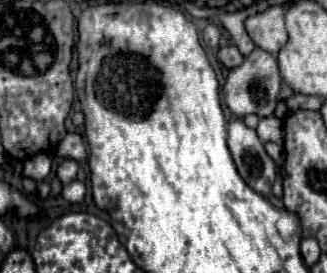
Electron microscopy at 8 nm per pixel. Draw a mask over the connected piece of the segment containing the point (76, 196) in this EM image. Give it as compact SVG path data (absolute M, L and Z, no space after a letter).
M72 181L62 189L62 197L70 203L80 203L84 199L84 193L86 193L86 187L80 181Z

